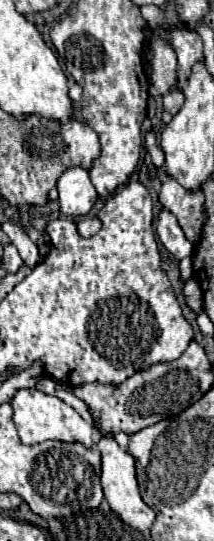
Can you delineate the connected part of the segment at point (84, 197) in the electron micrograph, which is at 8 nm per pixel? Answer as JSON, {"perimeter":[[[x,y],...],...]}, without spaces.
{"perimeter":[[[79,166],[69,168],[61,174],[57,190],[59,190],[61,212],[71,218],[89,214],[89,210],[97,202],[97,192],[89,180],[89,172]]]}

